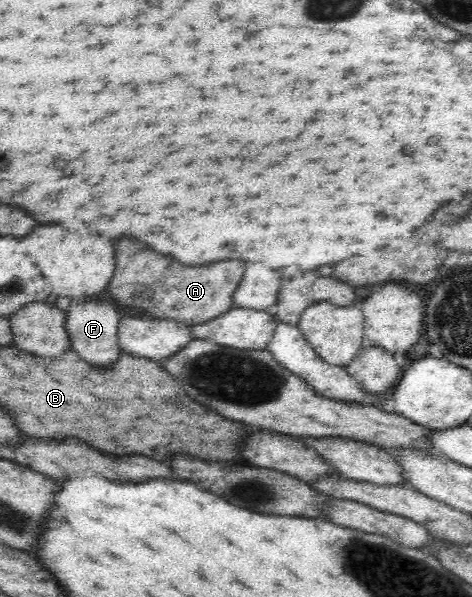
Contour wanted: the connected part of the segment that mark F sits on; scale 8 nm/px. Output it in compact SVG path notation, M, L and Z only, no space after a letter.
M81 299L69 305L65 313L65 329L69 343L81 355L81 359L85 359L91 365L115 363L115 359L122 352L117 339L118 323L121 318L115 306L109 302Z

